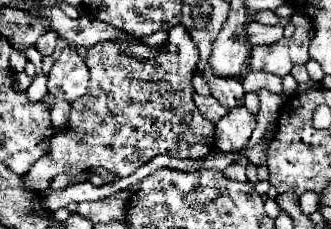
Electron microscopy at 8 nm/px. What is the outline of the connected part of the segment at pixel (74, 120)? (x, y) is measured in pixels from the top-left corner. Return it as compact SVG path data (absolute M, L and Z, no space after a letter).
M178 24L170 30L170 40L166 44L166 52L158 56L158 60L148 60L146 64L138 64L138 60L130 60L130 56L122 56L114 44L102 44L102 48L90 48L86 56L86 66L90 70L90 84L86 96L78 102L72 102L70 122L64 132L50 140L50 156L38 160L22 180L22 188L44 192L52 178L58 174L74 176L84 170L104 168L118 176L130 176L142 164L150 162L158 154L168 154L174 158L204 158L214 144L214 124L210 124L198 108L194 108L192 100L192 76L198 62L198 48L188 36L184 24Z

